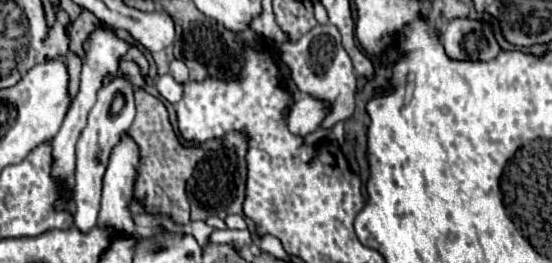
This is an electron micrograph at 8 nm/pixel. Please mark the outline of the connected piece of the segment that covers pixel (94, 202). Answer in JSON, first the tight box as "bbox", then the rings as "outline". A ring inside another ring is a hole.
{"bbox":[74,79,134,231],"outline":[[[116,79],[110,85],[102,87],[98,91],[98,99],[94,107],[88,113],[88,125],[84,127],[78,143],[76,143],[76,187],[74,187],[74,199],[76,199],[76,215],[74,225],[80,231],[90,231],[96,225],[98,209],[100,209],[100,193],[102,193],[102,177],[106,173],[106,165],[110,161],[110,153],[114,151],[114,145],[122,139],[124,133],[128,133],[128,127],[134,121],[134,97],[132,97],[132,85],[126,79]],[[116,95],[124,95],[124,107],[120,115],[110,115],[110,103]]]}

